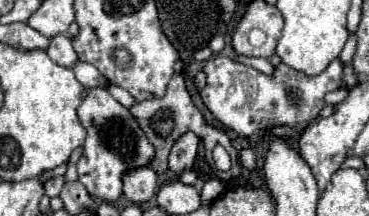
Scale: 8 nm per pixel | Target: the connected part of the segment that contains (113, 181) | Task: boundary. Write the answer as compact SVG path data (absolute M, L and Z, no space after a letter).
M92 88L88 92L78 106L78 118L86 128L84 152L78 160L78 180L86 186L90 196L100 200L118 200L122 196L122 172L146 166L154 156L154 148L128 108L116 102L104 88Z

